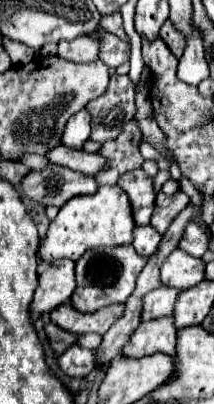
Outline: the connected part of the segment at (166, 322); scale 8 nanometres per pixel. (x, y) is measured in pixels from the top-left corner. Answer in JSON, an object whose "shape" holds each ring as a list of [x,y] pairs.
{"shape":[[[162,317],[158,321],[144,321],[136,327],[130,341],[124,345],[124,357],[148,357],[154,353],[174,355],[176,353],[176,329],[172,317]]]}

